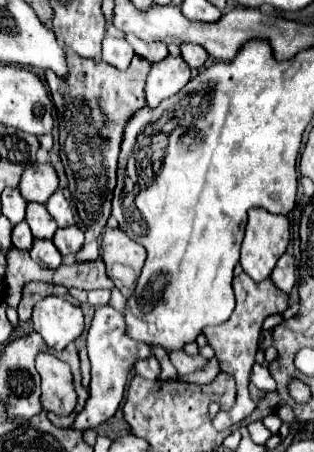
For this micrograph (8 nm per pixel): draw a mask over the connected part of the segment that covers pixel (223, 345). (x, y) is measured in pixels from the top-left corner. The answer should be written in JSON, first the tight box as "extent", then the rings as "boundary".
{"extent":[204,273,288,431],"boundary":[[[246,273],[234,277],[234,295],[236,295],[236,307],[234,313],[230,315],[228,321],[214,325],[214,327],[206,327],[204,335],[208,339],[208,345],[214,349],[214,357],[218,359],[220,371],[230,373],[236,381],[236,401],[230,409],[220,409],[216,413],[214,427],[218,431],[230,429],[234,425],[238,425],[240,421],[244,421],[256,407],[256,403],[250,399],[248,395],[248,383],[250,383],[250,371],[254,365],[254,355],[258,351],[258,335],[262,329],[262,323],[268,315],[272,313],[284,313],[288,307],[288,295],[284,291],[280,291],[278,287],[274,287],[274,283],[270,279],[262,281],[262,283],[254,283]]]}

